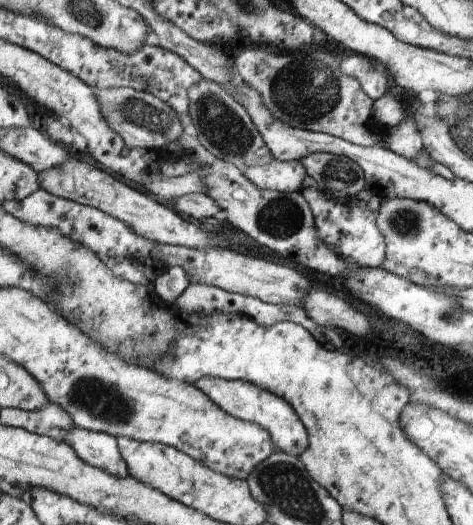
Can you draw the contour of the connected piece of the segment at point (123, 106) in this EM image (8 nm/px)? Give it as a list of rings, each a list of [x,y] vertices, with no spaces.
[[[125,86],[107,89],[95,87],[93,90],[98,96],[101,112],[106,116],[107,123],[119,132],[131,147],[159,150],[165,153],[179,139],[182,132],[181,122],[177,119],[175,111],[167,103],[163,103],[158,96]]]

